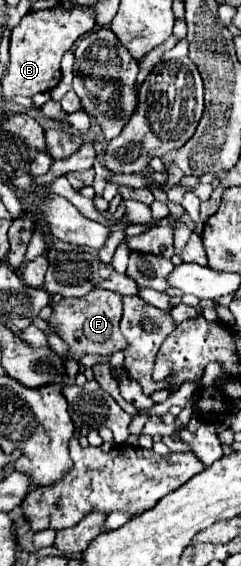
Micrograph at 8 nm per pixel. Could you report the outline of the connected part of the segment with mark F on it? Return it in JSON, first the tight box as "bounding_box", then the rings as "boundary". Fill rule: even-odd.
{"bounding_box":[47,288,125,360],"boundary":[[[95,288],[83,298],[63,298],[59,304],[53,306],[53,314],[47,322],[69,344],[71,358],[79,360],[83,354],[109,356],[125,348],[125,338],[119,332],[121,310],[123,310],[121,294]]]}

